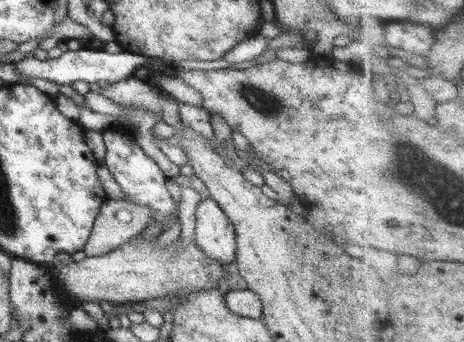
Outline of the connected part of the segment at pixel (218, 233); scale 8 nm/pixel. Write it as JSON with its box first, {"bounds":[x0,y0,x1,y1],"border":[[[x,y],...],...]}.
{"bounds":[194,201,236,265],"border":[[[199,201],[195,211],[194,243],[217,264],[232,265],[236,261],[235,230],[225,212],[216,201]]]}

